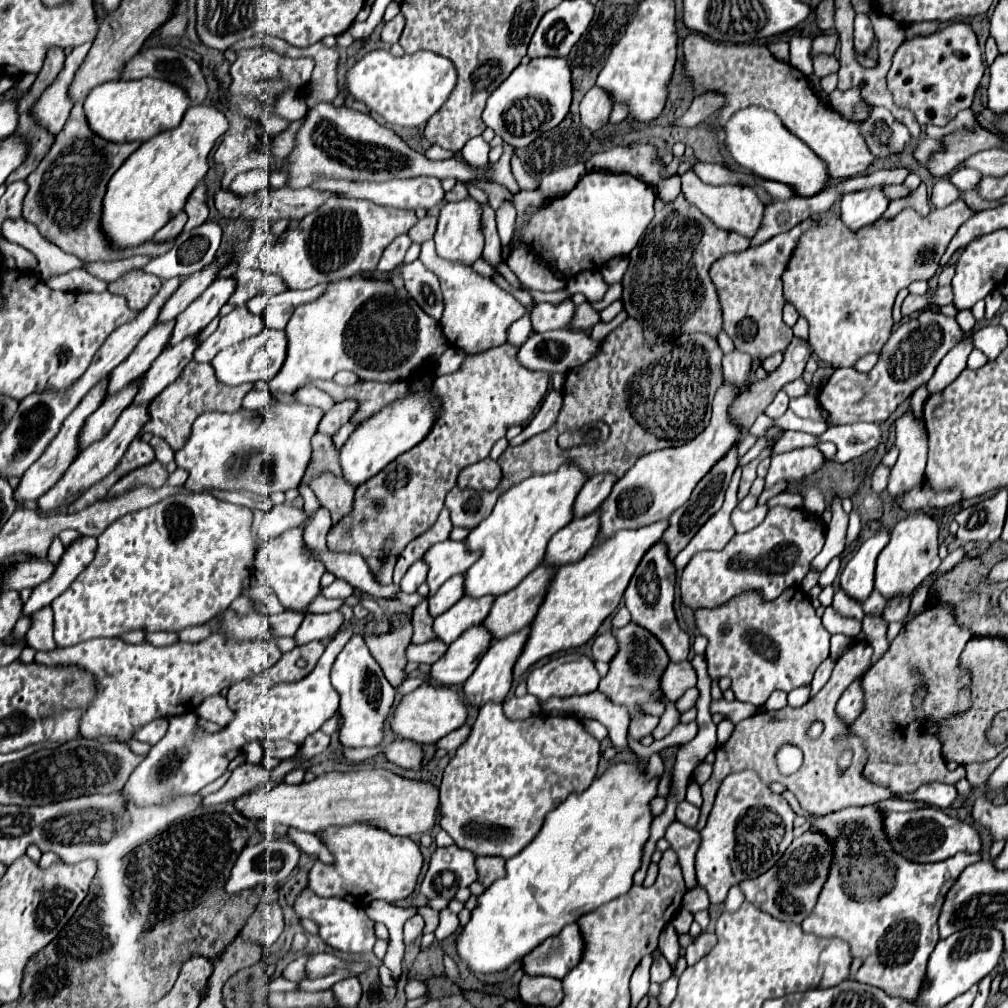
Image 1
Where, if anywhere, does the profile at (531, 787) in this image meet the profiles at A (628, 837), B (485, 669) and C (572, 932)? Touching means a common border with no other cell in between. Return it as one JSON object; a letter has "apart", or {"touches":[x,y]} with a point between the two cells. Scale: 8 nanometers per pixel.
{"A":{"touches":[548,813]},"B":{"touches":[490,701]},"C":"apart"}

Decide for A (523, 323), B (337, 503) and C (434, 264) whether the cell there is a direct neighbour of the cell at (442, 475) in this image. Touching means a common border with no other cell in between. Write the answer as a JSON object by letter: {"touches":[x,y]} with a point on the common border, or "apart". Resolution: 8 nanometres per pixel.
{"A":{"touches":[513,343]},"B":{"touches":[350,508]},"C":{"touches":[487,349]}}

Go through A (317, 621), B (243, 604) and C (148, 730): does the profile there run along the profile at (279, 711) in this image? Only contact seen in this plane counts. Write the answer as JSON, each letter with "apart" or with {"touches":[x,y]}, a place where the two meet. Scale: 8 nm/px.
{"A":{"touches":[336,634]},"B":"apart","C":{"touches":[164,734]}}

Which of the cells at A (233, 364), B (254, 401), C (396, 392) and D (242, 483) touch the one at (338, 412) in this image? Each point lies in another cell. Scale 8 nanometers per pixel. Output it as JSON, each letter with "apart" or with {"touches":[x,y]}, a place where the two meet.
{"A":"apart","B":"apart","C":{"touches":[354,401]},"D":{"touches":[320,421]}}

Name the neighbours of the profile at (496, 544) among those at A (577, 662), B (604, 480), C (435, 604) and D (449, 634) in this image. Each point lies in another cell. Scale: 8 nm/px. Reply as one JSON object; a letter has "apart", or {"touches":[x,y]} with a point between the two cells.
{"A":"apart","B":{"touches":[577,495]},"C":{"touches":[462,584]},"D":{"touches":[480,596]}}

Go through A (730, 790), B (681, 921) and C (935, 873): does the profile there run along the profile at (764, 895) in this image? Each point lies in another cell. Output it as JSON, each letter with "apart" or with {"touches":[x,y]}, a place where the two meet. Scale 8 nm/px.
{"A":{"touches":[771,867]},"B":"apart","C":{"touches":[828,869]}}

